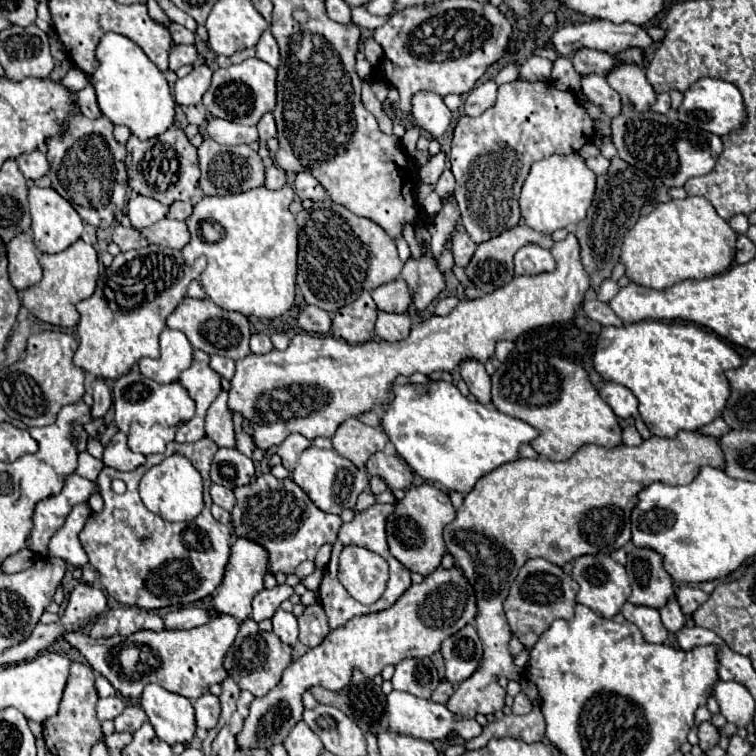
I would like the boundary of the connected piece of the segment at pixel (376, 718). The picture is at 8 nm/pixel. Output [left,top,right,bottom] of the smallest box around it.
[309,680,387,734]

